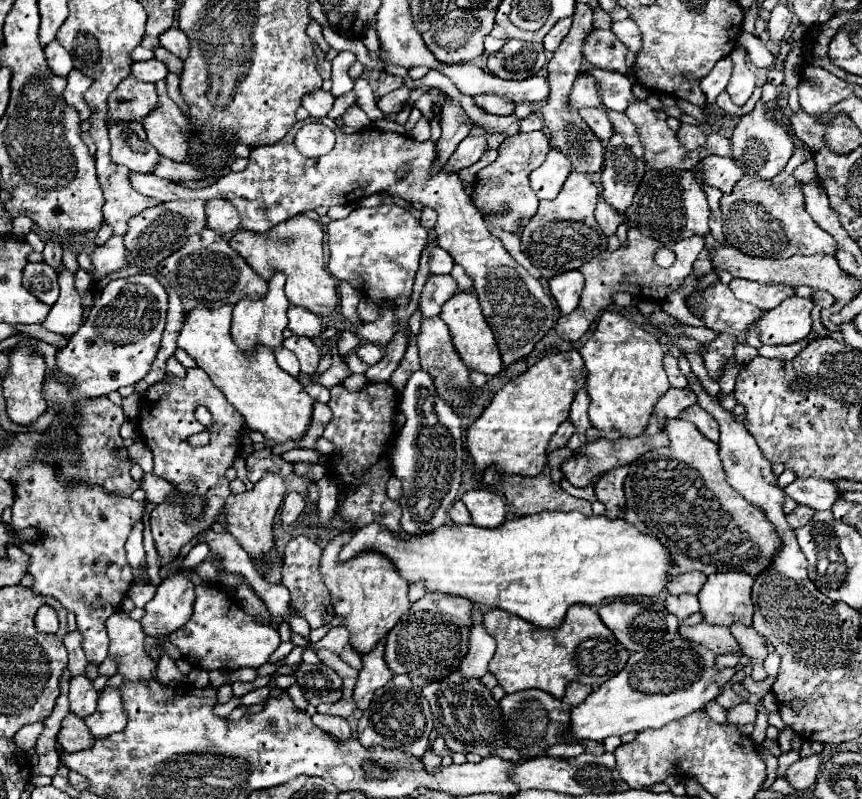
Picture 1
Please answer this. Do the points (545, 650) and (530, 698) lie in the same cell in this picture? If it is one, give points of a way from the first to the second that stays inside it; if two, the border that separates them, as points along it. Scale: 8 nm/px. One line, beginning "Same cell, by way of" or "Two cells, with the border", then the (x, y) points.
Two cells, with the border (506, 694), (510, 695), (525, 689), (540, 689), (550, 693), (557, 699), (562, 699), (565, 696), (569, 683), (579, 682), (592, 687)

